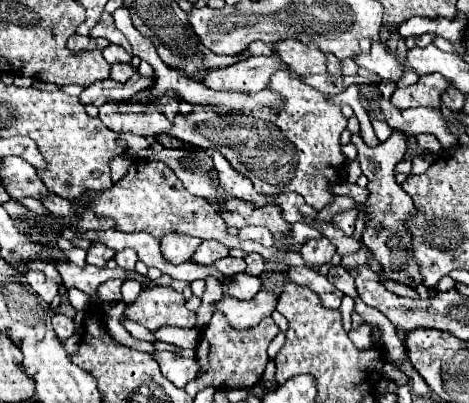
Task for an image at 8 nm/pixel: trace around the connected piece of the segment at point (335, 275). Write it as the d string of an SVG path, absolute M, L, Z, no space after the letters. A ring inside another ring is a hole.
M339 265L339 267L333 267L331 271L329 271L329 275L327 275L327 279L335 285L335 287L341 287L343 289L343 293L345 295L349 295L349 297L357 297L357 291L355 291L355 283L351 281L351 277L347 275L347 271Z

